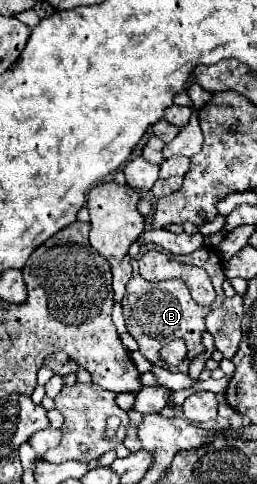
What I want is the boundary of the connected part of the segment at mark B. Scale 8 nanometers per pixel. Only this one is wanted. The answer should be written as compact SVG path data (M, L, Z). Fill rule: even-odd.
M137 259L133 263L133 277L127 283L127 293L123 299L123 315L125 315L125 327L139 343L139 351L145 355L151 363L163 363L161 361L161 347L167 341L183 339L187 345L187 361L191 361L195 355L203 353L205 347L201 343L201 337L205 333L205 317L211 311L209 307L201 307L193 301L189 295L189 289L185 281L181 279L165 279L165 281L145 281L139 277L137 271Z

